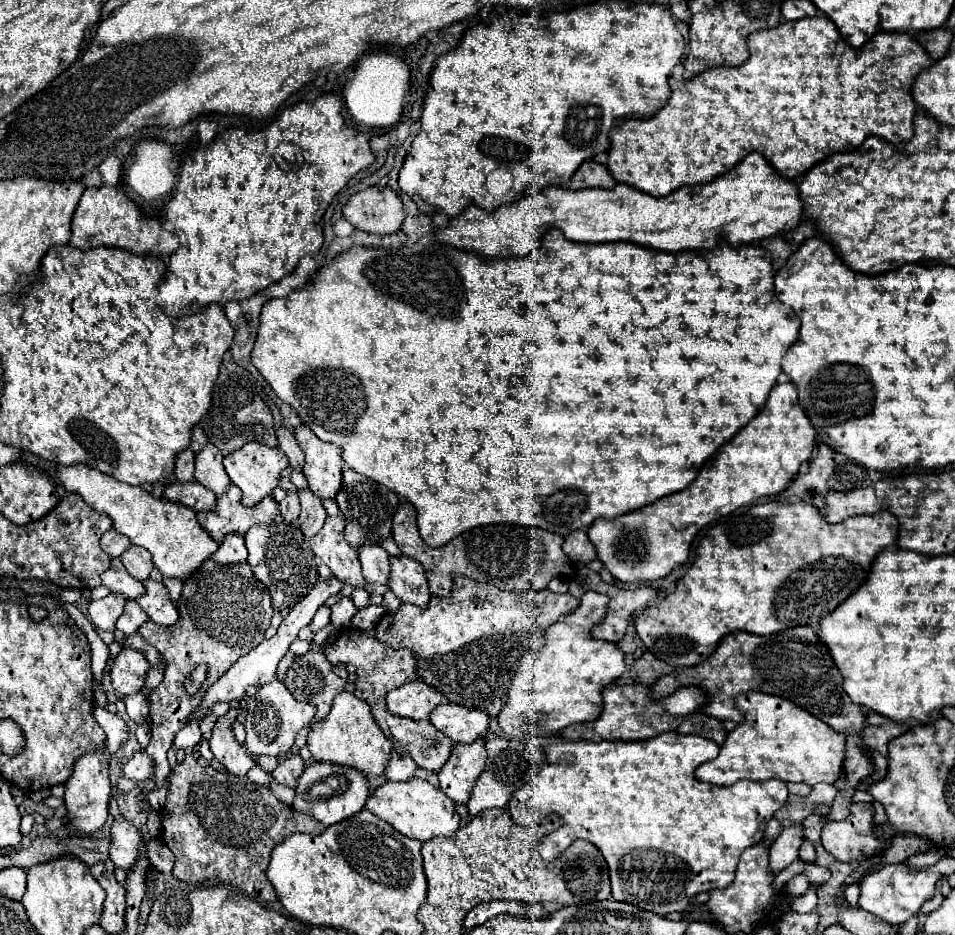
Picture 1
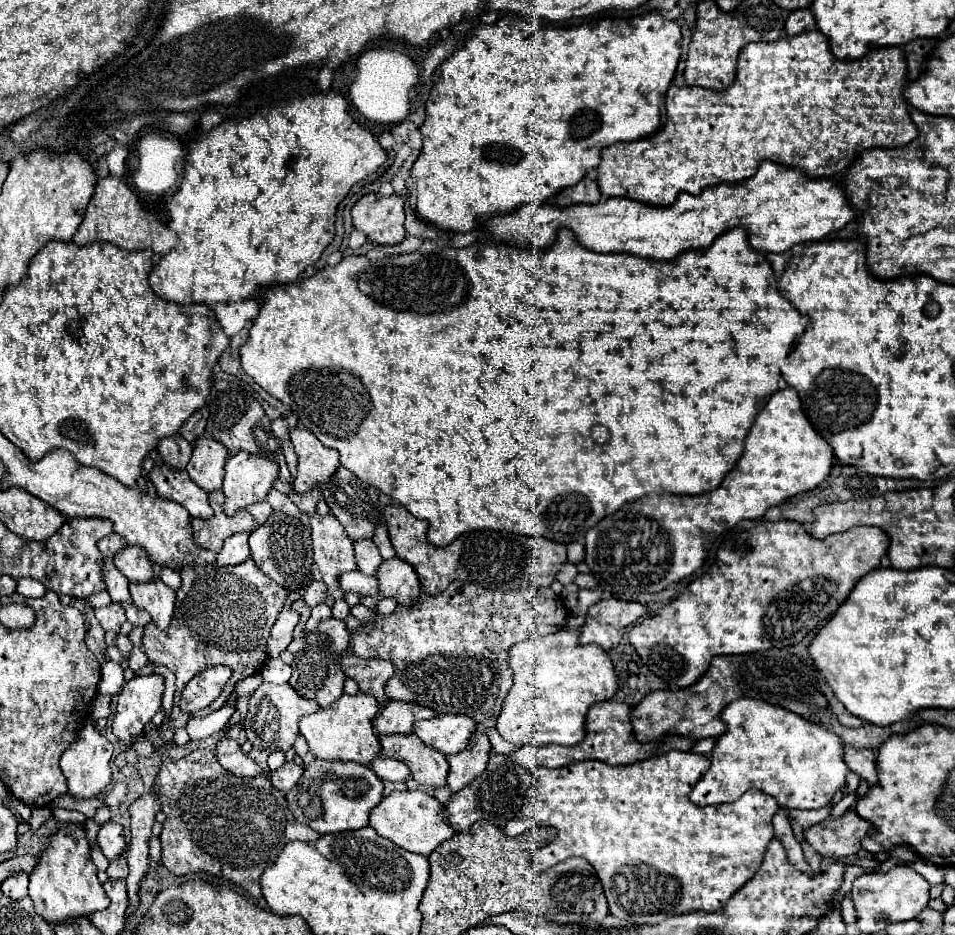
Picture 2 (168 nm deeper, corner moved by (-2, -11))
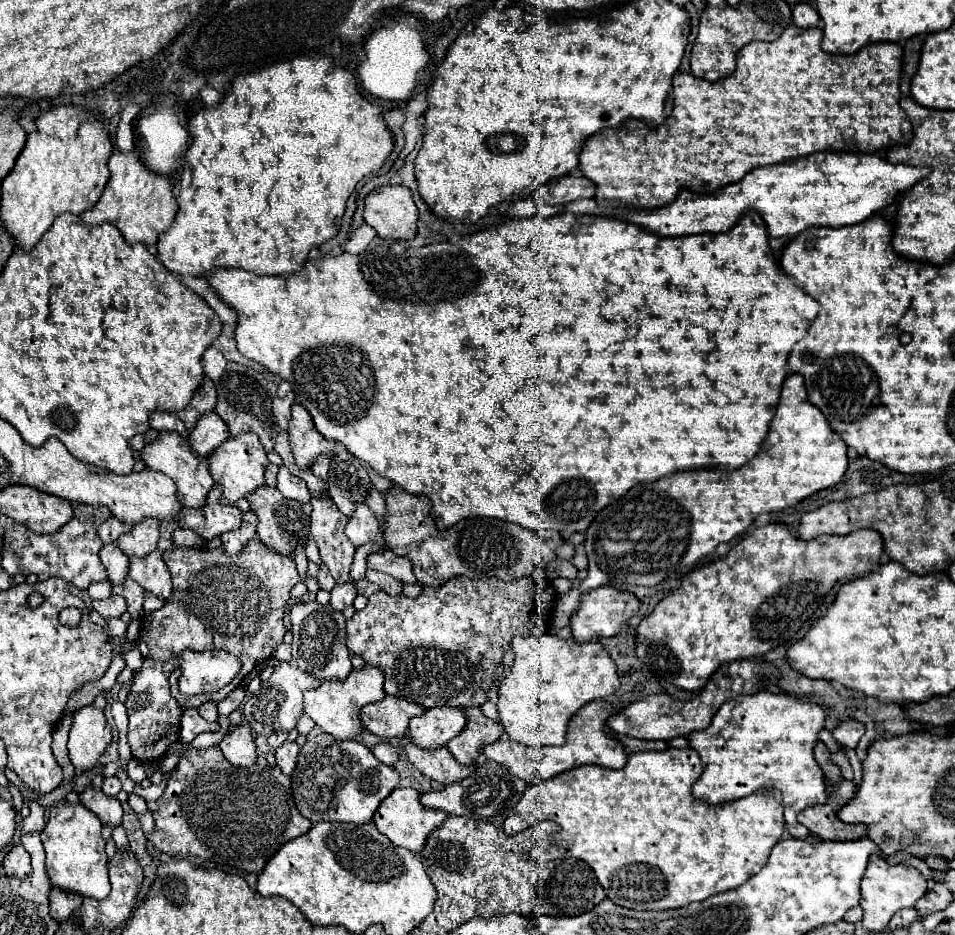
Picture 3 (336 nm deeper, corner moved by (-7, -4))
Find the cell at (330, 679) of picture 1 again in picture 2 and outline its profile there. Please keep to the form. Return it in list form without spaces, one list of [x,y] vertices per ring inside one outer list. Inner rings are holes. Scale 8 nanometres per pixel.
[[[328,618],[318,624],[316,632],[312,632],[306,638],[304,650],[296,652],[296,660],[292,664],[292,678],[290,686],[308,700],[316,700],[320,708],[330,708],[342,694],[344,694],[344,680],[346,674],[336,664],[336,654],[344,654],[350,646],[350,630],[344,622],[338,622],[336,618]]]

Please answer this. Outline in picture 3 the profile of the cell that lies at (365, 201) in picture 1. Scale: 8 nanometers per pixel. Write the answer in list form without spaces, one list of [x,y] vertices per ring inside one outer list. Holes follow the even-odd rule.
[[[385,185],[371,191],[365,199],[363,219],[387,241],[413,239],[417,235],[417,207],[411,191],[403,185]]]

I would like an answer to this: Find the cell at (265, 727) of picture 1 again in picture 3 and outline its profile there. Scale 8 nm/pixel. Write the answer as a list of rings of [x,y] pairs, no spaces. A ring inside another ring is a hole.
[[[295,663],[277,665],[273,675],[269,679],[265,679],[261,683],[261,689],[257,693],[253,693],[251,699],[243,705],[243,715],[245,715],[247,723],[251,725],[253,733],[269,737],[275,731],[291,731],[297,725],[299,715],[303,713],[303,691],[307,691],[311,687],[319,687],[319,683],[321,683],[319,679],[301,671]]]

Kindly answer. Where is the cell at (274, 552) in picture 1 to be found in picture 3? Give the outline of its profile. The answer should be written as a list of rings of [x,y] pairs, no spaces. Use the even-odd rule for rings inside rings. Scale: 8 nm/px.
[[[263,485],[257,487],[251,495],[247,495],[247,501],[251,503],[253,513],[257,515],[257,535],[259,539],[271,547],[273,551],[279,551],[281,555],[293,555],[295,547],[307,539],[309,535],[309,517],[303,513],[301,503],[285,499],[275,487]]]

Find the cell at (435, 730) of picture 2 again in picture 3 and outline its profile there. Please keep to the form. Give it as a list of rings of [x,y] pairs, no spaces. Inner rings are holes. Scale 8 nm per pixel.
[[[433,707],[423,715],[413,717],[409,723],[409,737],[421,749],[443,747],[449,739],[459,735],[467,719],[461,709],[453,707]]]

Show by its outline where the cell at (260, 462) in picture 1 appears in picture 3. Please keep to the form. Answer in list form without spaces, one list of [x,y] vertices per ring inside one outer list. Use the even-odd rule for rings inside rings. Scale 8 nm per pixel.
[[[255,433],[235,435],[235,437],[229,437],[223,445],[219,445],[215,453],[209,457],[209,471],[211,471],[211,477],[223,487],[221,503],[235,505],[237,499],[247,497],[251,491],[255,491],[255,487],[265,485],[265,477],[263,477],[265,465],[269,465],[269,459]]]

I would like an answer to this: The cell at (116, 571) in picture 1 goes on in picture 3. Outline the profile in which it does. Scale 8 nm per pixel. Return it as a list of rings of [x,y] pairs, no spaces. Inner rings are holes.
[[[117,543],[103,545],[99,551],[99,557],[101,557],[101,563],[105,565],[105,569],[109,573],[109,581],[111,583],[123,583],[123,579],[127,577],[129,557],[123,555],[119,545]]]

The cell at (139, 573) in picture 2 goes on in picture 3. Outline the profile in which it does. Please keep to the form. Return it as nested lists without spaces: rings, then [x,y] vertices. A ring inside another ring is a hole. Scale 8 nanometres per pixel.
[[[143,519],[129,533],[119,537],[119,547],[123,547],[125,555],[143,557],[149,555],[159,541],[159,519]]]

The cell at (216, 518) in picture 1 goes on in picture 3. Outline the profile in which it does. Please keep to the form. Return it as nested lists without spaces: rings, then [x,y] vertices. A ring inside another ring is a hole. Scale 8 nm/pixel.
[[[213,485],[207,503],[201,509],[183,507],[179,513],[179,525],[193,529],[203,539],[219,537],[225,531],[235,531],[241,523],[241,511],[233,505],[221,505],[221,491],[219,485]]]

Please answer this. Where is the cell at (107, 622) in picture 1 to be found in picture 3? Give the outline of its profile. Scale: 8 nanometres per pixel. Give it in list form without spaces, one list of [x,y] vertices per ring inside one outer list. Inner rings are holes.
[[[111,595],[109,599],[103,601],[93,601],[93,609],[101,615],[101,617],[121,617],[121,613],[127,611],[125,599],[119,595]]]

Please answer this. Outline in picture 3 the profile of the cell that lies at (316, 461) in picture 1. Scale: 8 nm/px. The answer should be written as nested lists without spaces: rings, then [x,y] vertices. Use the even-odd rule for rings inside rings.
[[[295,403],[291,407],[291,419],[289,419],[289,443],[293,457],[301,469],[311,467],[317,455],[321,453],[333,453],[335,441],[325,439],[313,425],[311,415]]]

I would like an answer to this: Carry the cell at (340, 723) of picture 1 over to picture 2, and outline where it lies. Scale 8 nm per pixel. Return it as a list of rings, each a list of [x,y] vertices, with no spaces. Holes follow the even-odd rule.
[[[344,694],[330,710],[318,710],[310,716],[300,718],[300,734],[306,738],[308,748],[314,758],[330,760],[330,762],[358,762],[358,764],[372,764],[374,758],[380,756],[380,740],[372,730],[372,720],[378,712],[378,702],[368,694]]]

